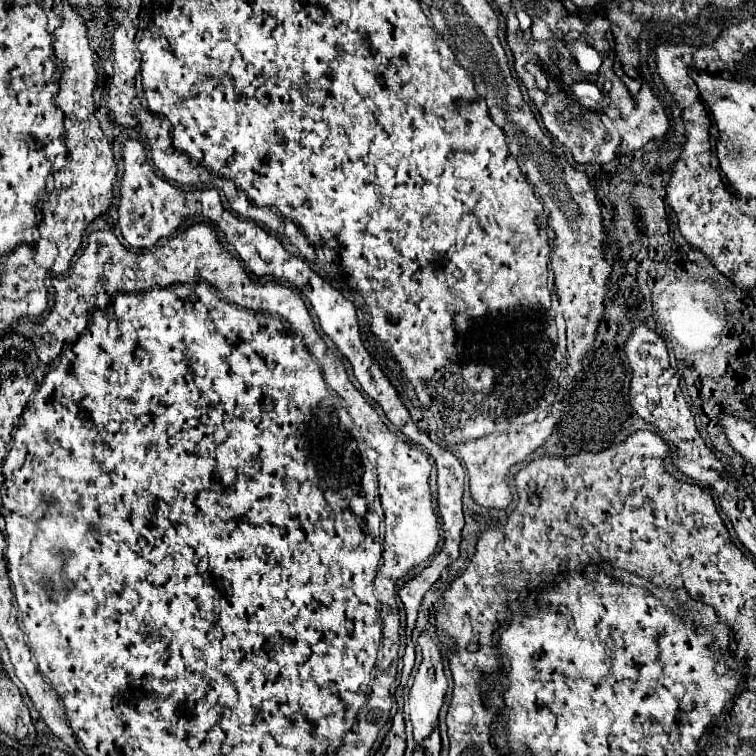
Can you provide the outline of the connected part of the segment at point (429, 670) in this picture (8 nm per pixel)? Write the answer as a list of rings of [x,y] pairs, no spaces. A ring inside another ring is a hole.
[[[422,634],[418,638],[418,644],[422,646],[422,664],[418,666],[418,672],[414,676],[414,684],[410,688],[410,696],[408,696],[408,706],[410,706],[410,722],[414,726],[414,742],[416,746],[422,744],[424,738],[428,738],[434,730],[436,730],[436,722],[438,722],[438,712],[444,704],[444,694],[448,688],[448,680],[444,674],[444,664],[442,664],[442,654],[438,650],[438,644],[432,642],[432,638],[428,634]]]

